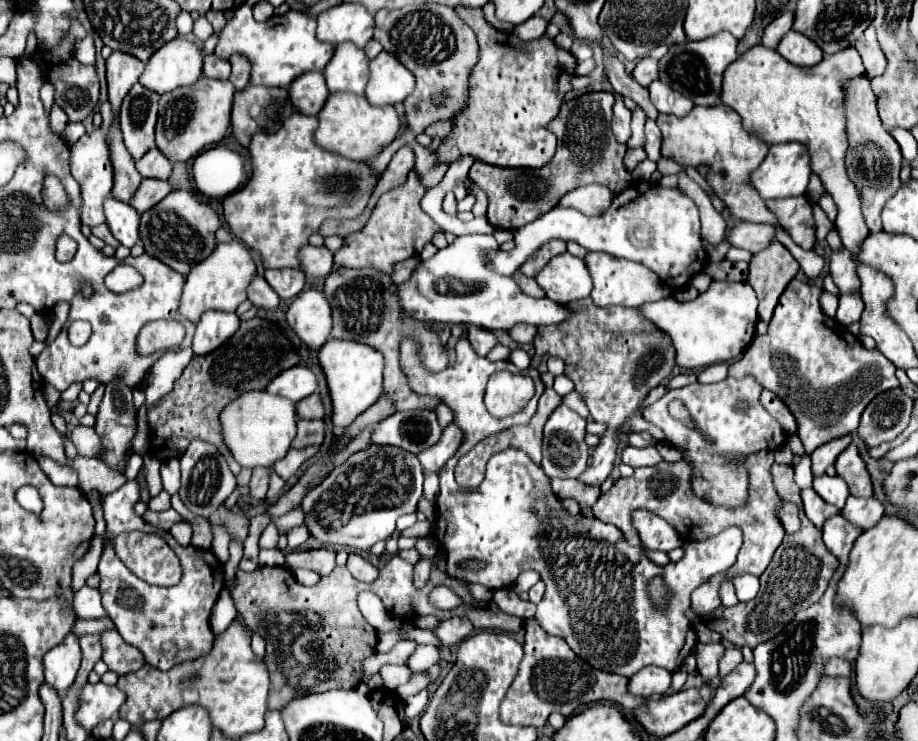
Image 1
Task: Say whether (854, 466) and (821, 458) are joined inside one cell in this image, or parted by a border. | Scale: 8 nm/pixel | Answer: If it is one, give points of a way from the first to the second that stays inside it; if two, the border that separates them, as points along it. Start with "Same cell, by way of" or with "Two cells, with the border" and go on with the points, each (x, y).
Two cells, with the border (834, 465), (836, 459), (838, 458), (838, 455), (840, 455), (840, 453), (842, 453), (842, 451), (844, 451), (846, 447), (849, 447), (852, 444)

